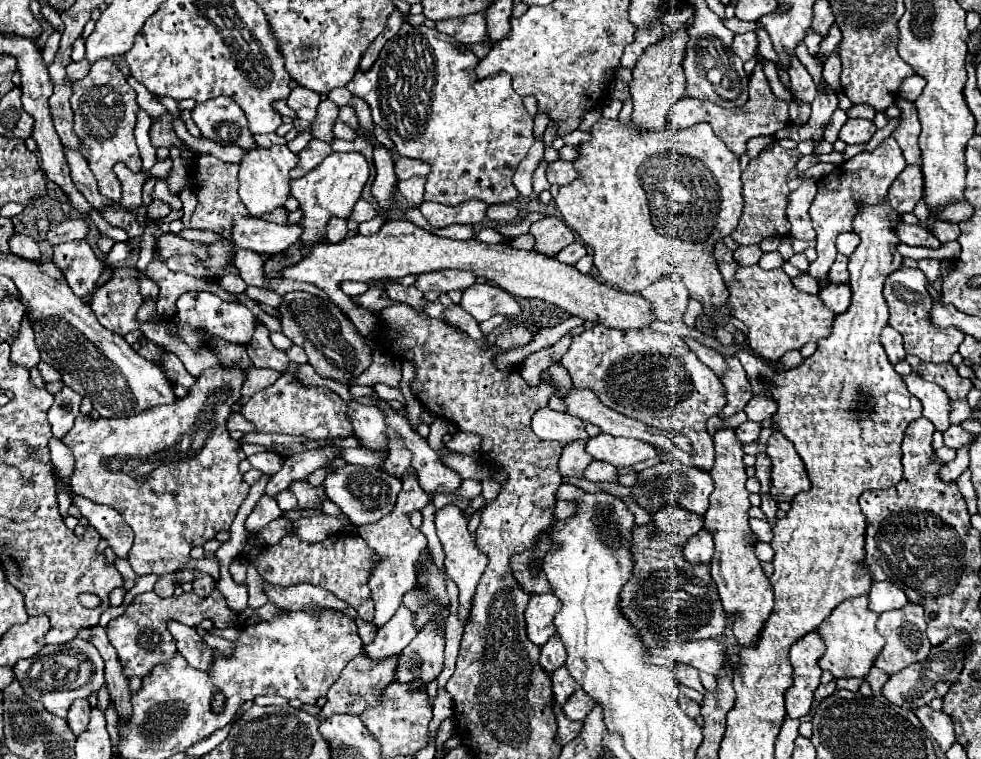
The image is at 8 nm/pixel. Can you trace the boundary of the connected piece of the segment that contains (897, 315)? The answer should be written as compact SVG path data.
M907 266L889 274L883 288L883 296L887 302L890 315L888 324L903 336L904 348L909 354L915 354L923 362L935 362L935 364L949 362L951 354L957 352L965 334L959 332L959 330L953 330L953 328L949 328L947 332L939 332L937 328L933 328L929 324L927 314L933 306L933 300L931 300L927 288L925 288L925 282L927 282L927 278L921 270L913 270L913 268L907 268Z

